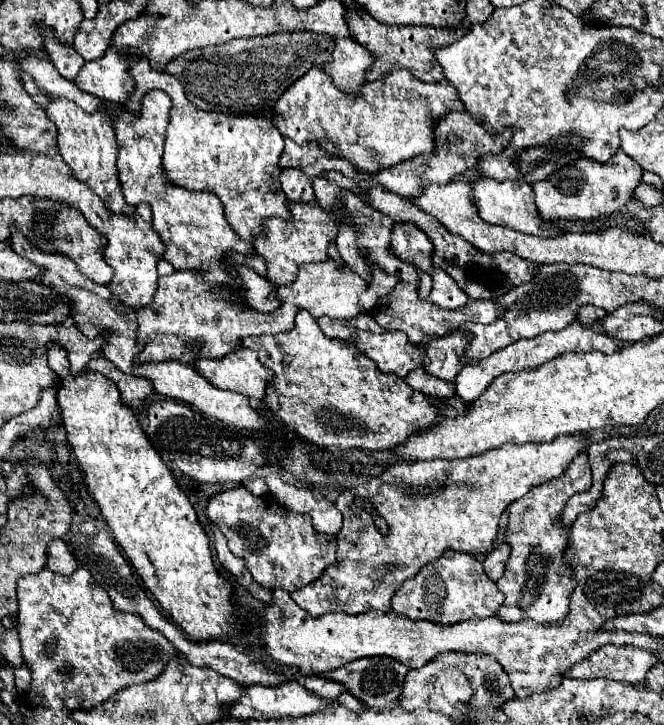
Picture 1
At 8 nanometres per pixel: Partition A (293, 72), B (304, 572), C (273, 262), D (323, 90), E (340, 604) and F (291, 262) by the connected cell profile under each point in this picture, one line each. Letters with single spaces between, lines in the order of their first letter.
A
B
C F
D
E

